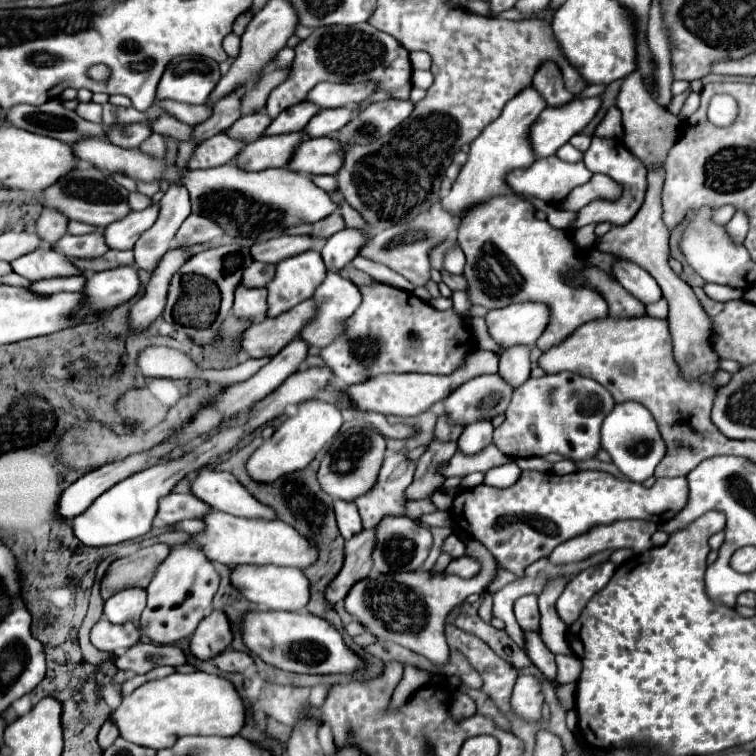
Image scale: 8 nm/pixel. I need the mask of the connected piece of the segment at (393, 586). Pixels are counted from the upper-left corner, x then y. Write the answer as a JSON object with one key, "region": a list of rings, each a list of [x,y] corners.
{"region":[[[465,538],[465,556],[471,556],[481,564],[481,570],[473,578],[461,578],[451,574],[429,576],[429,572],[415,574],[379,574],[357,582],[349,598],[345,598],[345,608],[353,614],[369,632],[379,640],[397,642],[417,654],[429,658],[435,666],[445,666],[449,662],[449,648],[443,634],[445,616],[471,594],[483,594],[489,590],[489,584],[497,576],[499,564],[493,554],[477,540]]]}

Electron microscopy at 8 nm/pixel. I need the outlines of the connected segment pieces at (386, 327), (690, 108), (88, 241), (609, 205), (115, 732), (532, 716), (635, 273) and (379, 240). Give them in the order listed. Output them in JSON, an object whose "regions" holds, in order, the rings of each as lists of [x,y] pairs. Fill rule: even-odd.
{"regions":[[[[373,280],[369,286],[359,286],[359,290],[363,302],[355,314],[343,322],[343,334],[339,334],[329,346],[321,348],[325,366],[331,368],[335,378],[345,386],[361,384],[393,370],[451,374],[461,366],[465,354],[475,348],[471,330],[465,328],[463,318],[457,316],[455,310],[439,312],[429,302],[419,300],[413,292],[393,288],[379,280]]],[[[691,92],[689,98],[685,100],[681,112],[679,112],[679,118],[681,118],[681,120],[687,120],[697,108],[699,108],[699,94],[697,94],[697,92]]],[[[101,230],[93,232],[93,234],[85,234],[85,236],[71,236],[65,234],[63,238],[59,238],[51,250],[65,254],[67,258],[83,258],[83,260],[93,260],[93,258],[101,258],[109,248],[103,242]]],[[[593,136],[591,146],[585,152],[585,160],[583,162],[585,162],[585,166],[591,172],[601,172],[601,174],[607,174],[613,180],[621,182],[623,184],[623,194],[615,202],[595,200],[589,206],[585,206],[583,210],[579,210],[579,216],[577,216],[577,222],[575,222],[573,228],[579,228],[579,226],[591,224],[591,222],[605,222],[605,220],[611,222],[611,224],[615,224],[615,226],[619,226],[619,224],[627,224],[629,220],[633,220],[633,216],[637,214],[637,210],[643,206],[645,192],[647,192],[647,168],[643,166],[643,162],[639,162],[625,148],[625,144],[621,140],[617,140],[617,138],[597,138],[597,136]]],[[[107,718],[107,722],[101,726],[101,730],[99,730],[99,746],[105,750],[107,746],[111,746],[111,742],[115,742],[115,738],[119,736],[119,728],[117,728],[117,724],[111,720],[111,718]]],[[[519,676],[511,694],[511,710],[527,722],[537,722],[541,720],[541,706],[543,692],[539,680],[535,676]]],[[[619,260],[613,268],[613,274],[615,274],[617,282],[629,294],[633,294],[637,300],[641,300],[643,304],[653,304],[653,302],[659,302],[663,298],[661,288],[657,286],[655,278],[649,272],[645,272],[643,268],[635,266],[633,262]]],[[[435,204],[427,214],[419,214],[419,218],[415,218],[415,222],[411,224],[403,224],[403,226],[391,226],[383,232],[377,232],[371,240],[371,244],[367,244],[361,250],[361,256],[385,264],[391,270],[395,270],[397,274],[405,276],[411,284],[415,286],[425,286],[425,282],[429,280],[429,250],[433,246],[437,246],[439,242],[443,242],[445,238],[449,238],[451,234],[455,234],[459,222],[457,218],[453,218],[451,214],[447,214],[439,204]]]]}

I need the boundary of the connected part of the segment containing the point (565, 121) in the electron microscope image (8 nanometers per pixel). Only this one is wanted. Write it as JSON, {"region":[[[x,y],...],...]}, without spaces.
{"region":[[[575,98],[573,102],[569,102],[567,106],[561,106],[561,108],[555,108],[555,110],[545,108],[539,114],[539,118],[531,124],[531,130],[529,130],[529,142],[531,142],[535,156],[537,158],[553,156],[559,150],[559,146],[567,144],[573,134],[579,134],[591,122],[595,112],[599,110],[599,104],[601,104],[599,98]]]}

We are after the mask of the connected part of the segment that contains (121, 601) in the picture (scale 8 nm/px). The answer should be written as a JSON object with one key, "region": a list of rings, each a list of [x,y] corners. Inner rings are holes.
{"region":[[[143,588],[119,590],[105,602],[105,618],[113,624],[125,624],[125,622],[139,624],[145,602],[147,592]]]}

